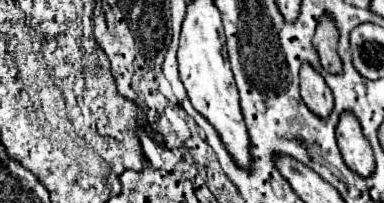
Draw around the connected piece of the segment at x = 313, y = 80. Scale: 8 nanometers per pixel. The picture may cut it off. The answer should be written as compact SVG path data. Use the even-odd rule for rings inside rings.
M304 63L300 67L300 95L312 113L318 117L330 115L334 107L332 91L326 85L324 77L314 67L310 67L310 63Z

